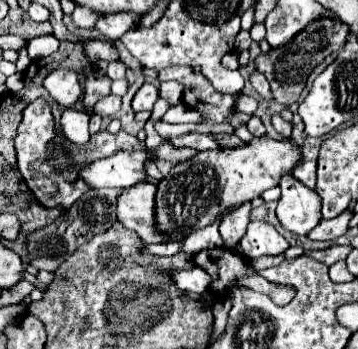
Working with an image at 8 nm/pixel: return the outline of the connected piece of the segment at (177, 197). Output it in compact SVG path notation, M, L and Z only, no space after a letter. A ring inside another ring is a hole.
M254 138L242 148L198 152L190 160L172 166L170 174L158 182L154 196L156 230L166 236L168 242L182 242L192 232L216 222L220 214L258 198L268 188L274 188L300 158L302 154L296 144L272 138Z

